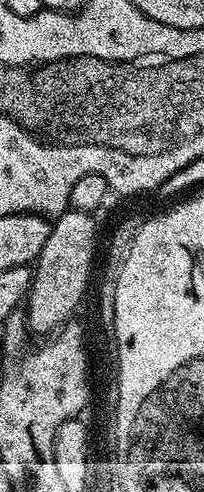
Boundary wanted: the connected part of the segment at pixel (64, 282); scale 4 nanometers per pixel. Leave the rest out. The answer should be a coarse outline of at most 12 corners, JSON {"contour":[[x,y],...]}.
{"contour":[[93,213],[53,219],[33,267],[24,314],[53,335],[92,280]]}

